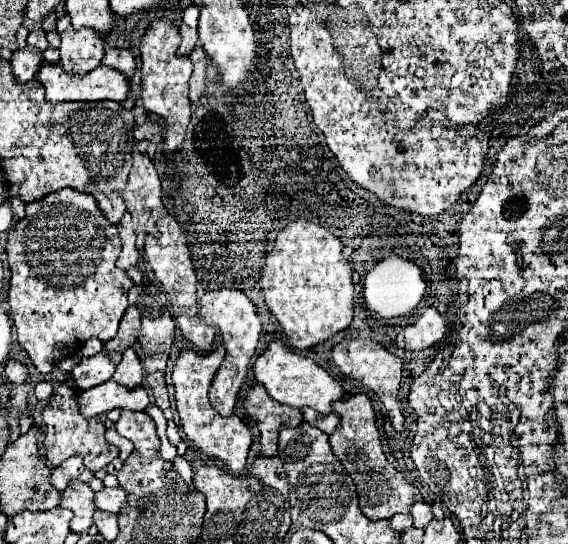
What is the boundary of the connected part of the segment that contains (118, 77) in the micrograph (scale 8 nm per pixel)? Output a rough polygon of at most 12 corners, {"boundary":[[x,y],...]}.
{"boundary":[[43,62],[45,98],[123,102],[129,80],[97,66],[85,76]]}

